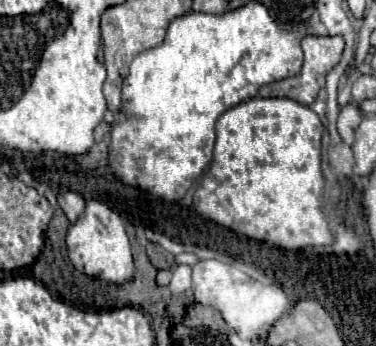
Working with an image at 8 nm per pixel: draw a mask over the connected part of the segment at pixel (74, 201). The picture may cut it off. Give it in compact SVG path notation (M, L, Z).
M62 192L58 196L58 202L60 202L60 208L64 210L64 214L68 216L68 220L74 224L82 218L84 214L84 206L86 206L86 200L74 192Z

